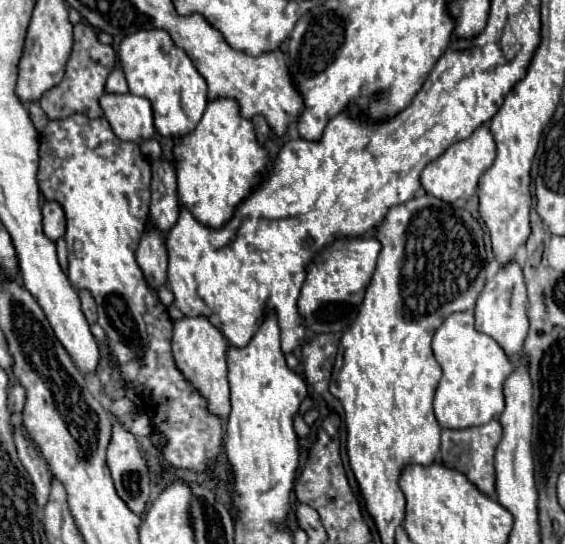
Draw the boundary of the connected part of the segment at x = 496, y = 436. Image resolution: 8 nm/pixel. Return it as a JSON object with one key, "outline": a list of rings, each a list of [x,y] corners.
{"outline":[[[496,418],[490,420],[488,424],[482,424],[482,426],[472,426],[472,428],[462,428],[462,430],[442,430],[440,458],[442,458],[444,466],[462,472],[472,484],[478,486],[478,490],[492,496],[494,484],[496,484],[494,450],[500,442],[500,436],[502,436],[502,428]]]}

